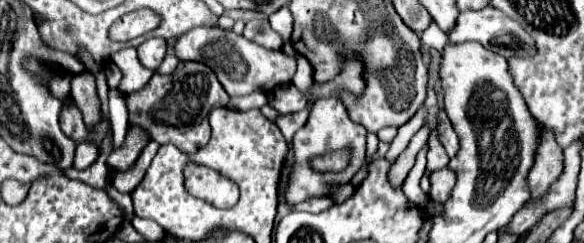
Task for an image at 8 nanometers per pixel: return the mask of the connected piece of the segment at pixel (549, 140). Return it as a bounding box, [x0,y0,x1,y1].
[526,126,564,202]

